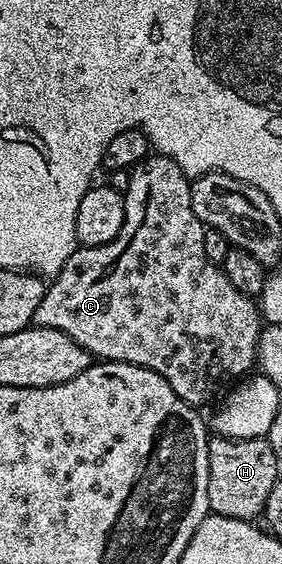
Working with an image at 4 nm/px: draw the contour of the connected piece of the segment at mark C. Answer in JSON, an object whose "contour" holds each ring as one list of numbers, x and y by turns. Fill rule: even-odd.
{"contour":[[152,152,137,163,131,170,129,188,123,192,123,199,125,224,121,224,121,232,109,244,79,246,65,260,65,268,50,279,43,291,34,325,65,332,65,336,77,340,96,359,128,362,157,372,181,400,196,408,202,407,202,402,209,401,211,394,242,379,248,373,246,370,256,365,260,307,237,292,222,269,205,256,205,227,193,212,191,182,172,158]]}

